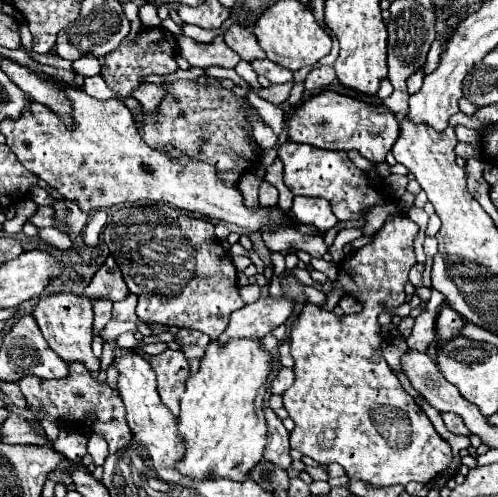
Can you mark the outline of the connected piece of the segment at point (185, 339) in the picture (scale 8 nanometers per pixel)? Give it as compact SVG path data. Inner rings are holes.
M179 329L175 335L175 341L179 343L183 355L187 359L201 359L203 351L209 343L209 337L199 333L199 331L187 331L187 329Z

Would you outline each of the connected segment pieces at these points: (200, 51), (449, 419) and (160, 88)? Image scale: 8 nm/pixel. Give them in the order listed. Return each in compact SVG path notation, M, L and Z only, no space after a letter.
M177 37L177 51L181 57L185 57L189 61L189 65L201 67L201 69L205 69L209 65L233 69L241 61L239 55L225 45L223 37L215 37L213 43L209 43L209 45L195 43L187 37Z
M443 413L443 421L447 425L447 429L451 433L457 433L457 435L471 435L471 431L465 427L463 419L459 415L453 415L453 413Z
M161 83L161 85L141 85L135 93L131 93L131 97L133 99L137 99L147 111L157 111L157 105L161 103L161 99L163 99L163 95L167 93L167 87L165 87L167 83Z

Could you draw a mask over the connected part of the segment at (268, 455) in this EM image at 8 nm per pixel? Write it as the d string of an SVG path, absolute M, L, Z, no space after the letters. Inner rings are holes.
M265 409L265 419L269 425L267 445L263 451L263 459L271 461L283 469L291 467L291 447L289 447L289 431L283 427L281 419L273 413L273 409Z

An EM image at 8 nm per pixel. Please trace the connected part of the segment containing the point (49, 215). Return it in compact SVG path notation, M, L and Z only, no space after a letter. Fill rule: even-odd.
M39 207L39 211L31 217L31 223L37 227L53 227L55 221L55 209L53 207Z

